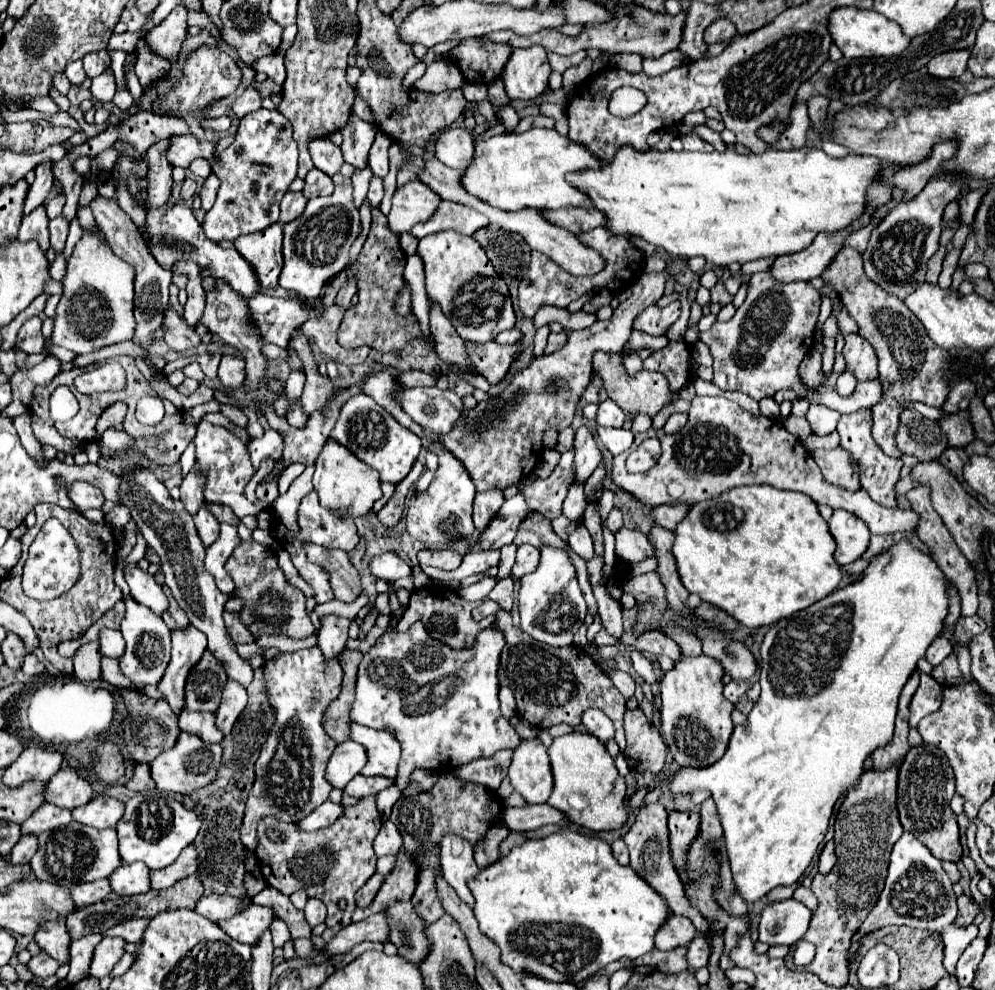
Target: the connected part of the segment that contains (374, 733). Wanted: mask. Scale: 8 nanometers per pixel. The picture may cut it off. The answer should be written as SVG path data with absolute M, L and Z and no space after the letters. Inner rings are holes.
M351 722L351 736L353 742L359 742L367 750L367 764L363 766L363 776L385 776L395 778L397 764L401 758L401 746L397 744L395 736L385 730L365 728L361 724Z

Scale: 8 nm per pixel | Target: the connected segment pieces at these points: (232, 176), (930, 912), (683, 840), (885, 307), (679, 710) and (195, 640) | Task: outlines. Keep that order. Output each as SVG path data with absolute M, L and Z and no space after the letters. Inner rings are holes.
M257 110L239 122L235 142L213 162L213 174L221 180L217 200L205 214L203 230L213 240L235 240L279 222L279 202L297 176L297 144L291 122L279 110Z
M903 832L903 836L899 838L899 842L895 844L895 848L891 852L889 874L887 874L881 898L877 900L875 908L871 910L867 920L861 924L861 928L857 930L855 938L851 940L849 960L855 954L853 950L859 948L859 938L865 936L865 932L877 930L877 928L887 926L887 924L905 926L905 922L907 922L909 928L913 924L919 930L937 932L941 936L941 940L945 944L943 966L949 974L955 974L955 964L957 964L959 956L963 954L963 950L969 946L969 942L978 935L979 931L978 926L973 923L965 926L965 928L955 926L955 916L957 916L955 892L953 892L949 876L941 868L941 860L937 860L925 846L921 846L921 842L911 832Z
M669 812L669 842L671 842L671 856L675 870L681 882L689 882L685 878L685 850L695 842L699 834L699 814L695 812Z
M845 246L839 256L833 260L829 270L823 274L831 282L833 290L839 294L839 300L847 312L859 324L859 334L873 346L879 360L879 380L883 384L881 400L871 408L873 412L873 438L881 450L891 458L901 458L901 452L895 444L895 434L899 428L899 416L905 402L923 402L927 406L941 408L949 396L951 386L951 352L941 350L925 332L919 318L903 306L893 294L885 294L875 282L869 282L863 270L861 254L851 246Z
M709 656L681 658L677 666L665 672L661 682L661 732L673 760L679 766L705 768L715 764L727 750L733 734L731 712L735 706L723 696L723 668Z
M195 626L175 630L171 638L171 662L159 682L159 690L165 694L171 710L179 714L185 708L185 678L189 678L189 670L201 660L201 654L207 648L207 638Z

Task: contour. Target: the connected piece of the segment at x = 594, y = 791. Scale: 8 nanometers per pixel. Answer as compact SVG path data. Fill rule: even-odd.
M565 734L553 740L549 758L553 766L555 788L547 804L561 810L565 820L593 832L621 830L625 826L629 820L629 808L625 806L627 784L625 778L619 776L603 742L591 734Z

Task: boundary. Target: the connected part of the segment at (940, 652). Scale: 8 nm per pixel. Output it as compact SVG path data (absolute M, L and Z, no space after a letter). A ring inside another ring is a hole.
M939 636L939 638L935 638L935 640L931 642L931 646L927 648L925 658L927 658L929 664L937 666L937 664L941 664L949 654L951 654L951 644L949 644L949 640L943 638L943 636Z

